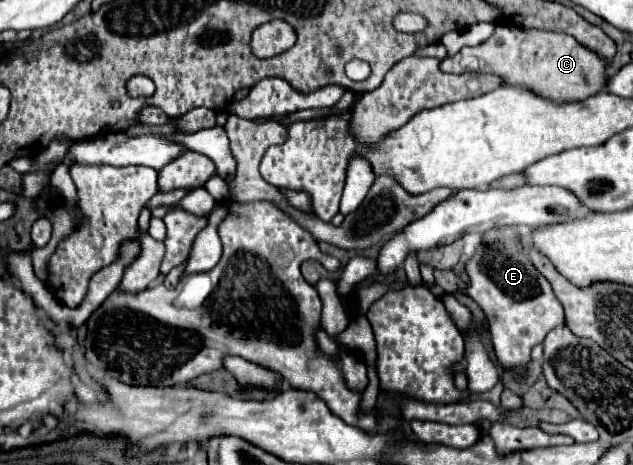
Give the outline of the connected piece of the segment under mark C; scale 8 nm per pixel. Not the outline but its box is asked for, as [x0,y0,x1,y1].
[441,25,609,101]

